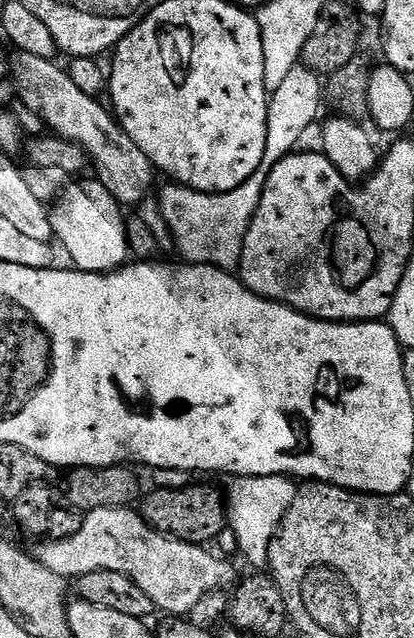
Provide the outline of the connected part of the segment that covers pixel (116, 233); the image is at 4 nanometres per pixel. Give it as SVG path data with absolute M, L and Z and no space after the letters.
M85 177L69 181L52 204L49 216L56 242L61 242L62 249L73 262L70 264L76 270L91 273L117 271L125 266L131 255L126 216L121 215L122 204L117 203L111 193L107 193L96 177L81 178Z

